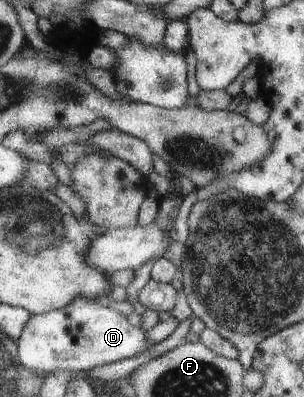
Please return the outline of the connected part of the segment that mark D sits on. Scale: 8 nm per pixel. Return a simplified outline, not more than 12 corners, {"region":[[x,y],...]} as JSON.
{"region":[[105,301],[31,315],[17,342],[36,375],[74,374],[154,346]]}

